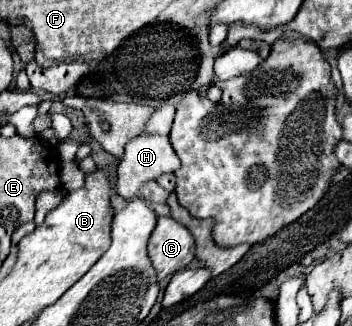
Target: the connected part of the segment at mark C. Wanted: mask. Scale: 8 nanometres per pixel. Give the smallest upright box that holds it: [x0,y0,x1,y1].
[148,218,196,280]

